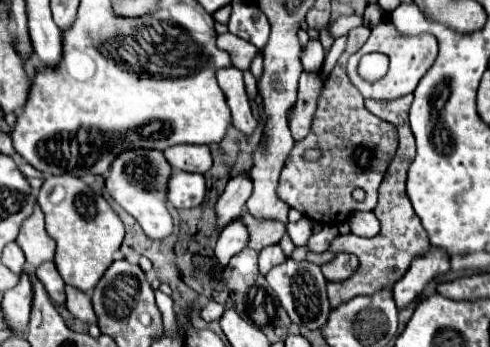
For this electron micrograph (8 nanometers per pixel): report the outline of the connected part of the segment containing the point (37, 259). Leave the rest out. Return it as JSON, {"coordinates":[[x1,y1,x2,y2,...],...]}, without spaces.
{"coordinates":[[37,206,33,216,23,222,21,232,17,236,17,244,25,252,27,258,27,270,39,268,43,262,51,262,55,256,55,244,45,232,43,212]]}

